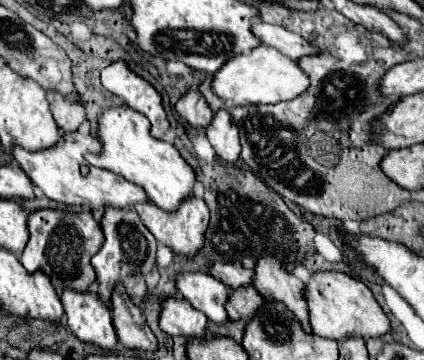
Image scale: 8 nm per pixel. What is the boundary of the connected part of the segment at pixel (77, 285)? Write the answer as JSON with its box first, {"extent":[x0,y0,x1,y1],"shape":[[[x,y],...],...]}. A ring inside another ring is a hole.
{"extent":[21,210,103,292],"shape":[[[37,210],[29,216],[29,242],[21,254],[21,264],[27,272],[45,272],[55,290],[71,288],[77,292],[87,292],[95,282],[95,272],[91,258],[103,246],[103,232],[95,222],[91,210],[81,214],[59,212],[59,210]]]}

